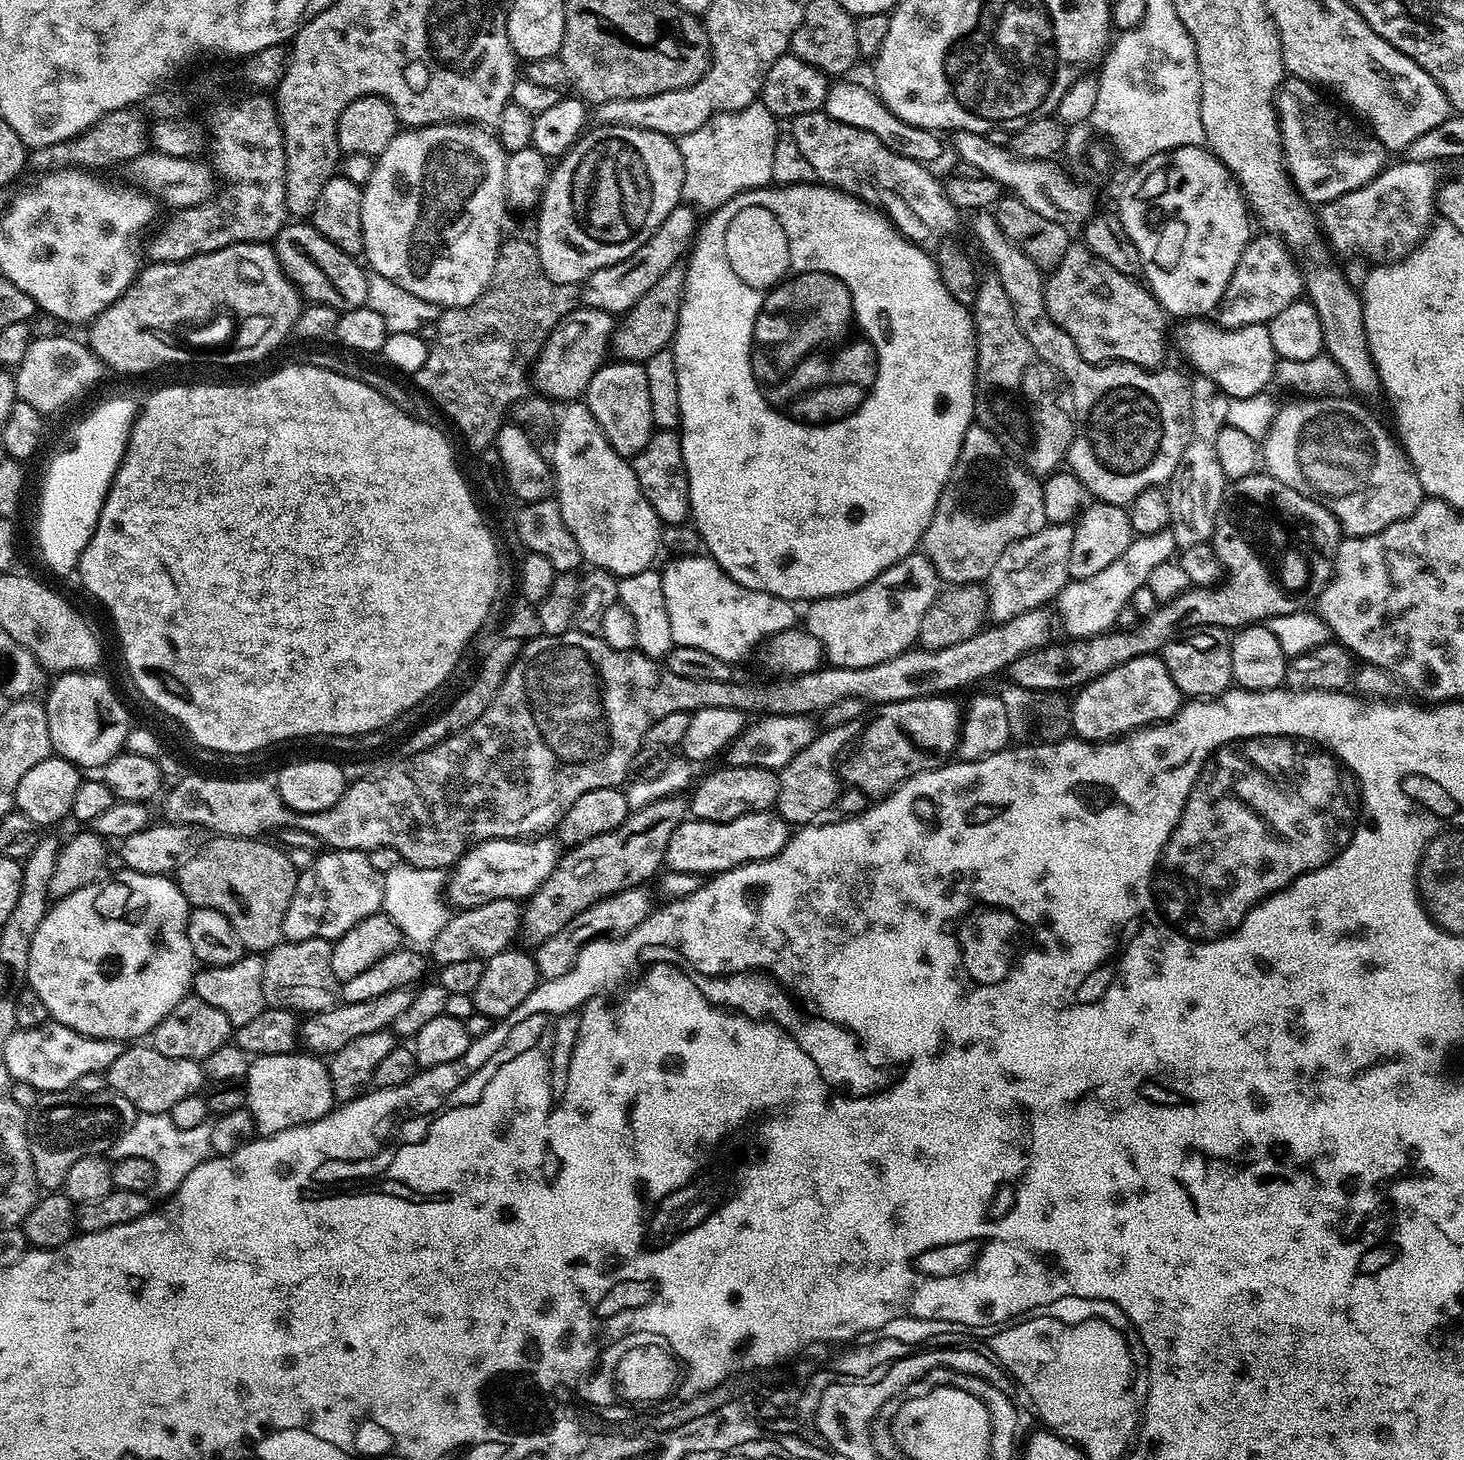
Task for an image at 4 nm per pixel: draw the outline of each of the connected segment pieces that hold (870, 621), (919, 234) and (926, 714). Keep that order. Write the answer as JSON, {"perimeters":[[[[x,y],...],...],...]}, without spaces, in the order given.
{"perimeters":[[[[923,551],[912,552],[866,586],[841,596],[813,600],[802,624],[822,642],[833,668],[865,668],[909,651],[919,641],[922,618],[942,591],[942,581]]],[[[823,110],[793,116],[790,124],[792,140],[819,183],[839,188],[869,206],[879,206],[893,226],[919,248],[935,250],[951,237],[948,235],[956,228],[958,210],[950,202],[945,185],[939,184],[923,163],[888,149],[870,130],[843,125]]],[[[945,694],[942,696],[923,696],[922,698],[914,698],[913,700],[903,700],[902,702],[894,702],[893,704],[879,705],[878,712],[880,716],[876,716],[873,720],[869,718],[861,718],[854,722],[846,722],[837,728],[829,727],[828,732],[821,731],[814,738],[814,742],[810,742],[810,746],[806,746],[806,750],[802,750],[798,754],[794,754],[794,758],[790,758],[790,762],[786,767],[779,769],[780,785],[778,786],[778,798],[776,799],[774,808],[780,813],[782,819],[789,826],[807,826],[813,822],[819,821],[820,816],[836,799],[840,796],[840,791],[843,788],[857,788],[860,792],[865,792],[868,796],[876,796],[872,798],[883,798],[888,793],[899,788],[905,780],[911,776],[917,776],[920,772],[928,772],[931,768],[941,768],[943,764],[949,763],[953,759],[954,753],[957,751],[960,742],[960,726],[962,723],[962,708],[955,704],[951,695]]]]}

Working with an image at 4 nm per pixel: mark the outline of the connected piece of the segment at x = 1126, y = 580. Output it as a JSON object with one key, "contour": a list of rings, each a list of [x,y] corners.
{"contour":[[[1171,527],[1162,529],[1158,534],[1136,536],[1130,546],[1126,546],[1126,551],[1114,562],[1110,562],[1106,570],[1094,574],[1094,578],[1069,579],[1068,585],[1054,601],[1059,623],[1060,620],[1064,623],[1065,630],[1072,638],[1091,638],[1113,631],[1117,627],[1122,610],[1131,605],[1134,590],[1145,587],[1151,572],[1162,562],[1173,559],[1177,552],[1178,547]]]}

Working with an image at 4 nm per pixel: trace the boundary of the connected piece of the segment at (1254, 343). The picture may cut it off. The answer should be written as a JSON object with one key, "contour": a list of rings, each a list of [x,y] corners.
{"contour":[[[1194,320],[1189,324],[1188,356],[1197,368],[1195,371],[1212,379],[1230,399],[1257,395],[1271,385],[1278,357],[1267,325],[1223,329],[1208,320]]]}

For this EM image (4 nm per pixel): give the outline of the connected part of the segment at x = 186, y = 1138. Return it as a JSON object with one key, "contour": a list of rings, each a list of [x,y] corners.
{"contour":[[[145,1112],[137,1115],[134,1126],[130,1126],[130,1130],[126,1130],[126,1134],[122,1134],[118,1142],[114,1142],[110,1156],[113,1161],[122,1158],[146,1158],[146,1162],[154,1166],[156,1175],[150,1189],[151,1195],[167,1198],[180,1189],[180,1183],[190,1174],[190,1170],[194,1170],[213,1155],[210,1146],[211,1129],[211,1123],[206,1122],[190,1130],[178,1130],[178,1126],[174,1126],[171,1115],[163,1112],[158,1114]]]}

